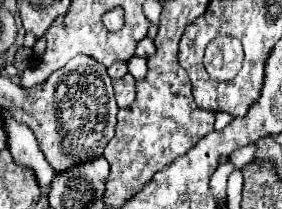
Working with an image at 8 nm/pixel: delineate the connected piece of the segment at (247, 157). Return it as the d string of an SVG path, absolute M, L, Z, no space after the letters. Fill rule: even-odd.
M249 144L249 146L243 146L239 150L235 150L229 160L235 164L235 168L243 168L245 164L253 162L255 160L255 154L257 154L257 144Z

